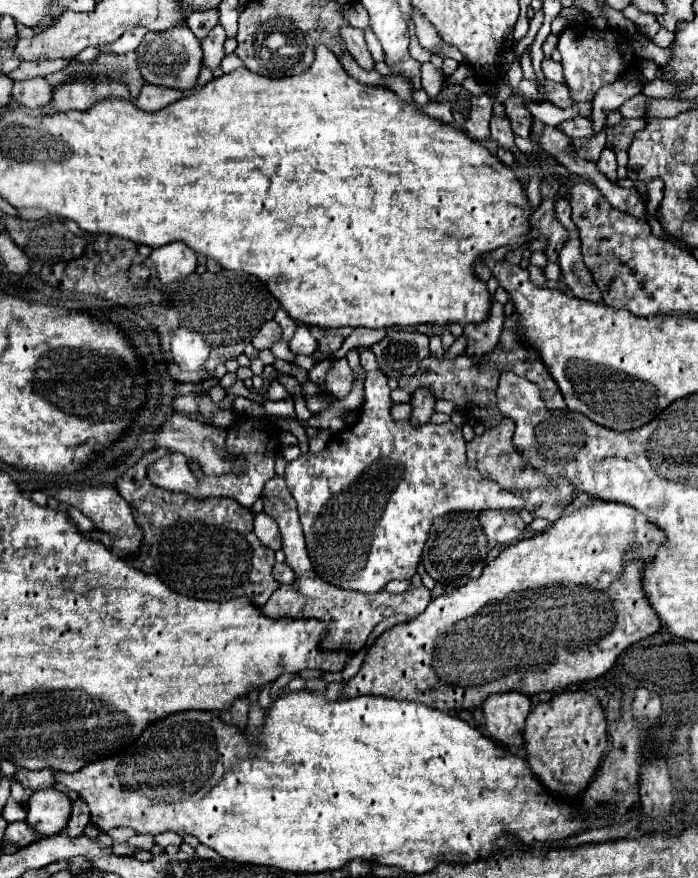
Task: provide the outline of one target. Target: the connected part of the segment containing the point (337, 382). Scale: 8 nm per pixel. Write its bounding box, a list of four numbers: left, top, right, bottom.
[326,358,352,398]

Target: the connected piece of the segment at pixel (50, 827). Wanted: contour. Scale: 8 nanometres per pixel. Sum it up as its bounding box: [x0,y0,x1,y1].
[26,788,70,836]

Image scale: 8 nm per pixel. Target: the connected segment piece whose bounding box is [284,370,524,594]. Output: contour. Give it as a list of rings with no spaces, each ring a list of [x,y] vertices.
[[[380,370],[368,372],[364,390],[366,396],[360,420],[352,428],[336,432],[322,452],[306,452],[300,454],[296,460],[288,462],[284,480],[288,484],[288,490],[294,494],[294,500],[298,502],[306,548],[316,574],[332,586],[336,584],[344,590],[374,594],[380,592],[390,580],[410,580],[416,574],[416,566],[420,562],[428,530],[436,516],[444,516],[456,510],[522,510],[524,500],[514,492],[500,488],[496,482],[482,478],[476,468],[468,466],[462,432],[452,422],[426,424],[418,428],[412,428],[408,420],[394,422],[390,416],[392,398],[388,380]]]

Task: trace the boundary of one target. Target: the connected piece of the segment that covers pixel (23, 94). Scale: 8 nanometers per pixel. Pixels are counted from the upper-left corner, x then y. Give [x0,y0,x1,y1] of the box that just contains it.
[12,78,52,110]

